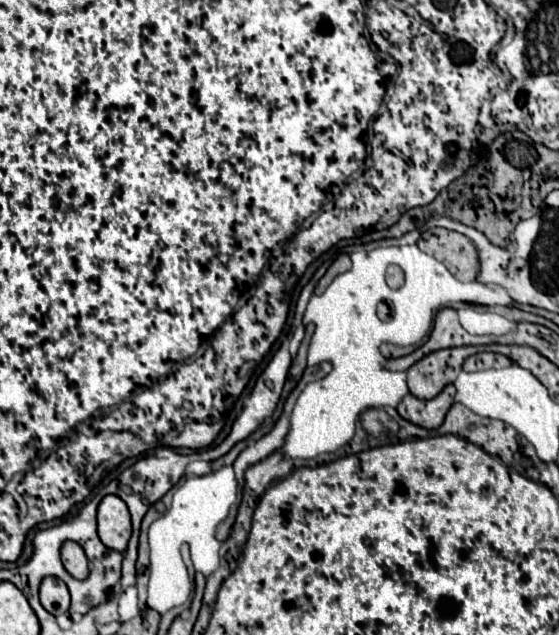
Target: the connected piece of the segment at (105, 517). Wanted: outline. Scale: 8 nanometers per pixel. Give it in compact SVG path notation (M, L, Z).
M107 495L97 509L97 523L101 543L113 551L125 553L131 539L131 515L127 505L119 497Z

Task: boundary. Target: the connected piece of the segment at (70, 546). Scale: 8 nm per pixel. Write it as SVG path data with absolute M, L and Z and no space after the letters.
M67 541L61 547L61 561L63 561L63 567L67 569L67 573L73 575L75 579L87 579L89 577L87 557L85 557L83 549L77 543Z

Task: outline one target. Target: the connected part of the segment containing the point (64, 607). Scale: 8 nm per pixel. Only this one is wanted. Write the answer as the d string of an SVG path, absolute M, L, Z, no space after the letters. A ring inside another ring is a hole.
M45 577L39 589L41 605L55 617L69 611L69 591L67 585L57 577Z

